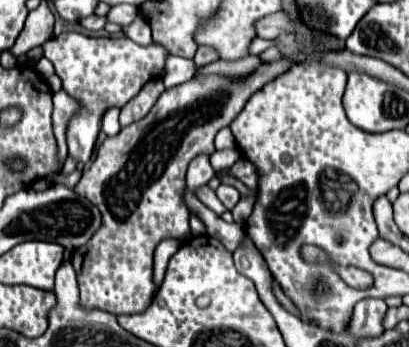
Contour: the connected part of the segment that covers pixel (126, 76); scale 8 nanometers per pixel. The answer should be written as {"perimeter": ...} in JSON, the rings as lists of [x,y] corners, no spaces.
{"perimeter":[[[62,33],[48,39],[42,49],[44,57],[54,65],[56,75],[62,79],[62,89],[72,95],[72,99],[80,101],[80,113],[68,123],[66,141],[68,153],[82,163],[92,157],[104,113],[110,107],[122,107],[128,99],[136,97],[148,81],[158,79],[164,71],[166,57],[170,55],[168,49],[160,47],[156,41],[142,47],[128,37],[86,37],[82,33]]]}

